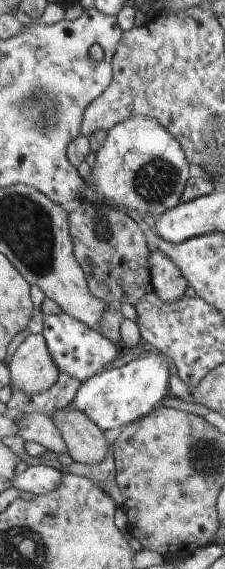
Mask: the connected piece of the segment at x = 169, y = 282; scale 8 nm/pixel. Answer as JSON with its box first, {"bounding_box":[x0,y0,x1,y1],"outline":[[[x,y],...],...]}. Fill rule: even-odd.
{"bounding_box":[151,250,186,301],"outline":[[[155,250],[151,255],[152,285],[163,301],[180,301],[186,293],[186,278],[166,253]]]}

